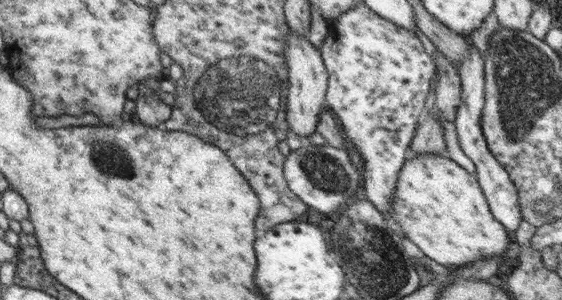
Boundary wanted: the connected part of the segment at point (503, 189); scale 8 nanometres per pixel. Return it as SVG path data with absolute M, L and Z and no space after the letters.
M463 36L467 44L471 44L471 51L465 57L463 63L455 65L457 68L460 81L462 82L461 105L457 109L455 115L457 138L459 140L463 153L471 159L475 164L476 177L480 183L481 189L487 198L490 213L495 217L495 220L505 229L510 235L519 227L522 221L522 207L519 205L519 192L517 186L513 183L512 177L507 173L507 170L498 162L491 151L489 151L483 130L481 129L481 113L485 105L484 98L484 59L481 58L479 49L475 47L473 39L469 36Z

